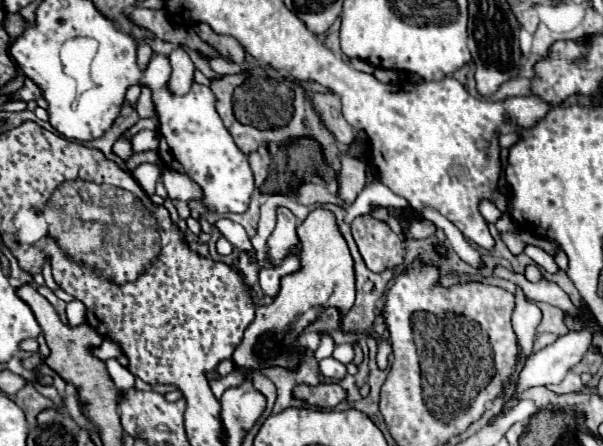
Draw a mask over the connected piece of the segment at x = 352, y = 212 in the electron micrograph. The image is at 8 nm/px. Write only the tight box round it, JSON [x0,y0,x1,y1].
[344,180,406,224]

